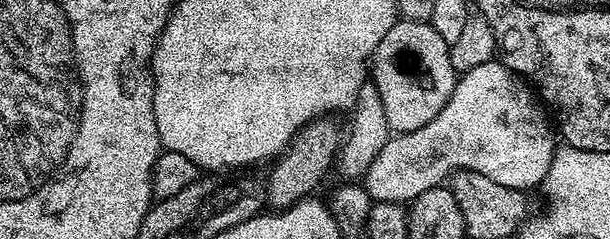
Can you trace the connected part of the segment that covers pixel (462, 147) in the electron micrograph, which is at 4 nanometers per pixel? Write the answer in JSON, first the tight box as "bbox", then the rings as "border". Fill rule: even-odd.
{"bbox":[364,61,556,204],"border":[[[501,61],[477,65],[463,74],[455,82],[454,92],[444,109],[440,109],[440,113],[436,113],[428,125],[415,131],[395,134],[386,142],[384,149],[376,153],[372,165],[364,172],[364,186],[371,200],[375,203],[409,204],[420,197],[420,193],[439,186],[457,170],[484,173],[484,177],[492,177],[492,181],[500,181],[500,185],[519,189],[537,188],[552,165],[556,150],[555,132],[551,120],[550,123],[546,120],[547,112],[543,104],[536,98],[535,92],[533,95],[526,87],[529,87],[527,80],[509,71]]]}

